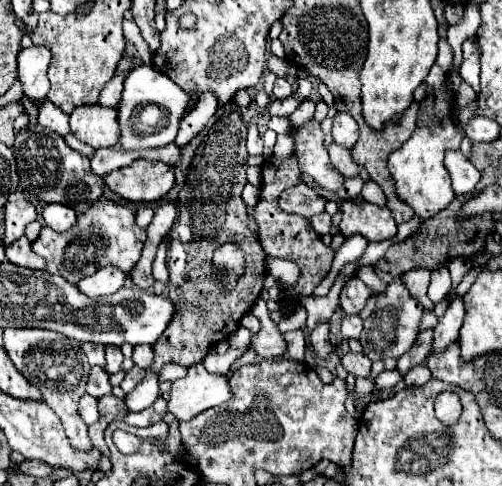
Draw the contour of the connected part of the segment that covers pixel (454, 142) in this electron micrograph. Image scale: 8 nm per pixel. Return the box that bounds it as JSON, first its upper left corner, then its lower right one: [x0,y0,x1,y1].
[389,39,465,219]

